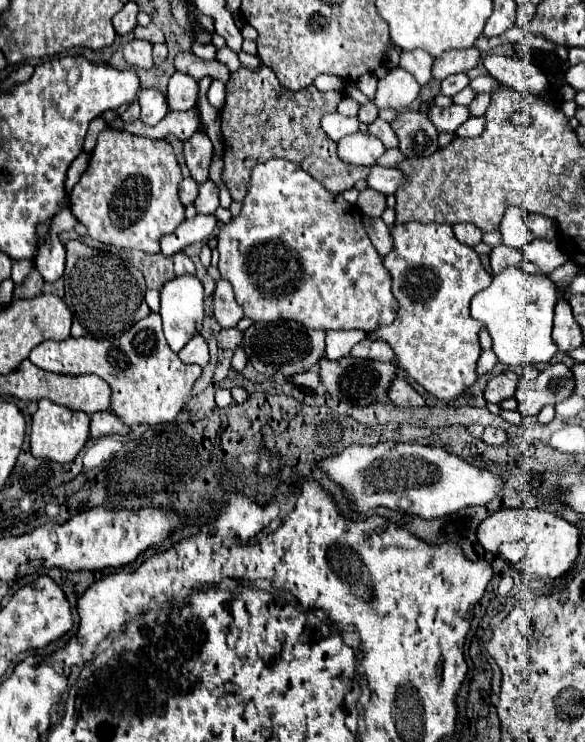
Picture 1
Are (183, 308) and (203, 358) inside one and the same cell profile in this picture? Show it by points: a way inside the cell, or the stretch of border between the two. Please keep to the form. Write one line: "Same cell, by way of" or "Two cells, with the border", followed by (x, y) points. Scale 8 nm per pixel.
Two cells, with the border (179, 353), (195, 334), (200, 334)

